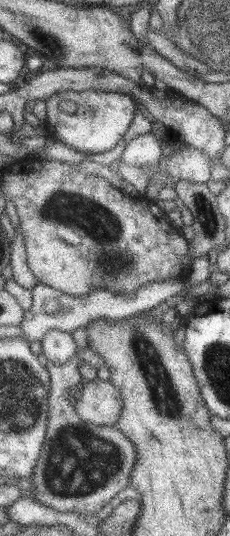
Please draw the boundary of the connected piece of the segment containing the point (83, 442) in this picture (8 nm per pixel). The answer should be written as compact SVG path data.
M74 356L61 365L46 364L49 375L49 395L46 407L45 433L41 449L31 470L31 490L28 497L59 512L73 512L79 516L90 516L97 513L121 489L129 485L128 475L134 464L133 444L114 426L91 425L81 421L74 407L67 400L68 388L84 382L77 372L80 361Z

